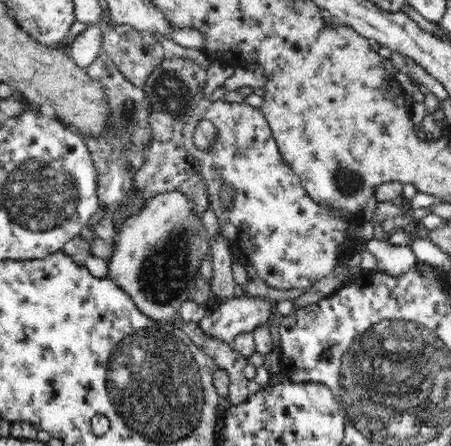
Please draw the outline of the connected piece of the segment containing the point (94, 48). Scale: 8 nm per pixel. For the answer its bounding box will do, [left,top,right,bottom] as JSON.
[68,24,102,69]

